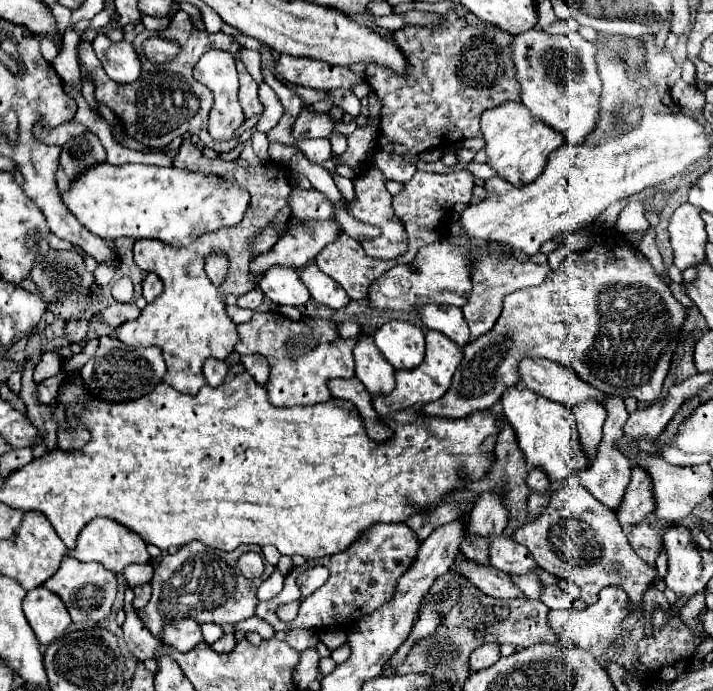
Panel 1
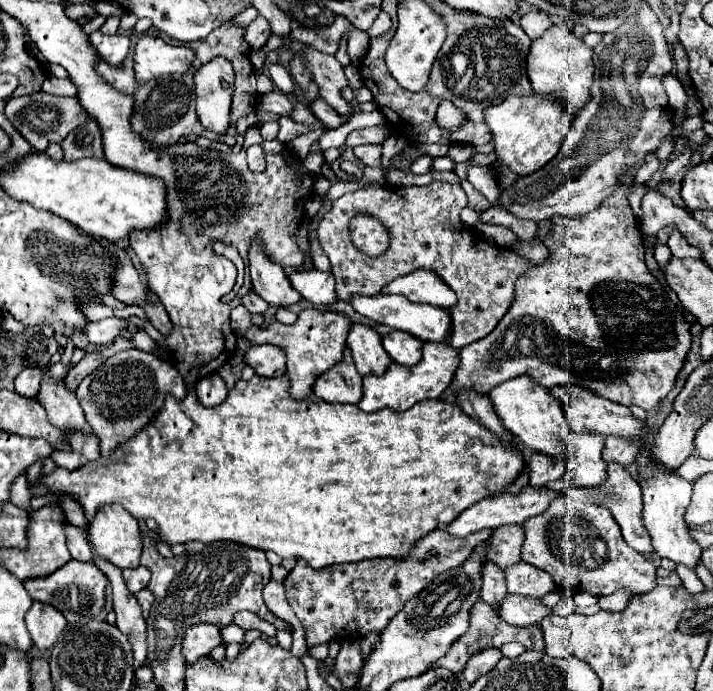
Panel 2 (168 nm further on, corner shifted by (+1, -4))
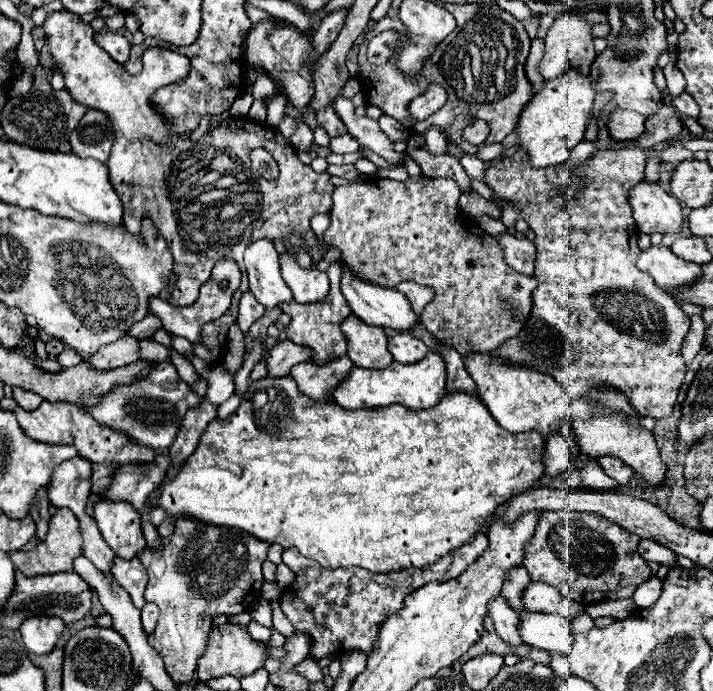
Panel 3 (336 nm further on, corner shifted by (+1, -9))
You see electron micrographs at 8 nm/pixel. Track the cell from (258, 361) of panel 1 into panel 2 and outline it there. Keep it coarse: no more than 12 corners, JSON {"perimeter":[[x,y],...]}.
{"perimeter":[[253,345],[245,361],[261,377],[281,377],[287,355],[275,345]]}

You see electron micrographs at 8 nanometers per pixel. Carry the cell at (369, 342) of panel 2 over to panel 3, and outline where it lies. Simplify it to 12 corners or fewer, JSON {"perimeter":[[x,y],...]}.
{"perimeter":[[355,316],[343,322],[347,356],[379,370],[393,362],[383,328]]}

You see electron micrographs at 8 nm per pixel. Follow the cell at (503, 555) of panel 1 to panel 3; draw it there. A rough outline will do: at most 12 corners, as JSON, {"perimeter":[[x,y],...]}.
{"perimeter":[[529,582],[523,606],[533,612],[557,612],[559,590]]}

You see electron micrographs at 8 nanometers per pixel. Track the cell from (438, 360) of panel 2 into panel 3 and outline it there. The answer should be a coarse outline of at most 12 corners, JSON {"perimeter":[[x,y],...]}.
{"perimeter":[[437,352],[383,370],[351,368],[335,402],[347,410],[433,408],[445,396]]}

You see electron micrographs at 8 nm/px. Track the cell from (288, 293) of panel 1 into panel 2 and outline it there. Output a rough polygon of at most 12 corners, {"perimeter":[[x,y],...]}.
{"perimeter":[[259,237],[251,241],[253,291],[269,305],[291,307],[301,295]]}

